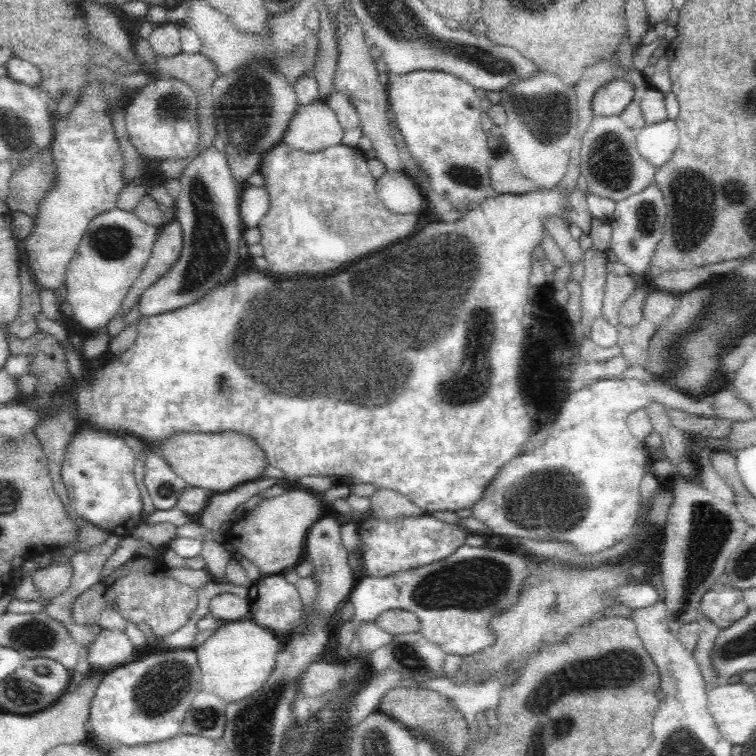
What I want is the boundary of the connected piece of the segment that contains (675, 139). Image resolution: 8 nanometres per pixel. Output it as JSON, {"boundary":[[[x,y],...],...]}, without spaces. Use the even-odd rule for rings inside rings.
{"boundary":[[[672,120],[646,124],[636,130],[638,152],[652,166],[662,166],[671,156],[679,143],[679,130]]]}

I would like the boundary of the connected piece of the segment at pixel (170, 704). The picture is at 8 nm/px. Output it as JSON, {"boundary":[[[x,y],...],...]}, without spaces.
{"boundary":[[[194,648],[169,649],[157,651],[139,660],[129,660],[123,665],[110,669],[96,687],[90,705],[88,717],[92,726],[92,740],[103,751],[112,744],[138,746],[151,742],[163,741],[180,734],[185,714],[190,708],[193,698],[201,691],[201,668]]]}

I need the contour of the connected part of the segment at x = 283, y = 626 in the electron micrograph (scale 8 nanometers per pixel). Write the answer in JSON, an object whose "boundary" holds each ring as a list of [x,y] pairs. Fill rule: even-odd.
{"boundary":[[[282,573],[263,575],[256,582],[248,586],[246,603],[249,605],[250,618],[271,631],[282,632],[283,634],[296,634],[304,626],[305,606],[303,605],[300,593],[296,585],[286,581]]]}

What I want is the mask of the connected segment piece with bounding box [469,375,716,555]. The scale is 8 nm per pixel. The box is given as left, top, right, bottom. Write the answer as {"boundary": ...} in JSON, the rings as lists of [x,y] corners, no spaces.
{"boundary":[[[626,375],[613,378],[599,378],[590,385],[584,385],[578,390],[572,391],[566,396],[566,400],[561,404],[556,419],[550,425],[549,435],[544,442],[540,443],[533,451],[526,455],[519,455],[510,461],[510,464],[504,465],[496,473],[492,481],[484,489],[482,496],[472,505],[469,506],[472,516],[476,520],[483,522],[494,534],[501,534],[506,537],[513,536],[518,538],[531,538],[532,540],[559,540],[564,542],[572,542],[576,546],[576,550],[580,554],[594,555],[606,548],[610,548],[612,544],[616,544],[618,540],[626,538],[630,534],[630,530],[634,528],[636,523],[643,521],[643,518],[648,515],[650,503],[642,505],[640,503],[639,484],[642,477],[647,473],[647,466],[650,458],[647,455],[647,447],[644,442],[632,436],[628,425],[626,425],[626,416],[632,414],[639,409],[644,409],[650,401],[658,401],[658,403],[667,406],[668,408],[676,408],[676,411],[684,411],[687,413],[700,415],[702,417],[714,418],[716,410],[712,407],[712,399],[702,396],[695,400],[694,397],[684,394],[669,377],[653,378],[649,382],[642,382],[638,379],[630,378]]]}

